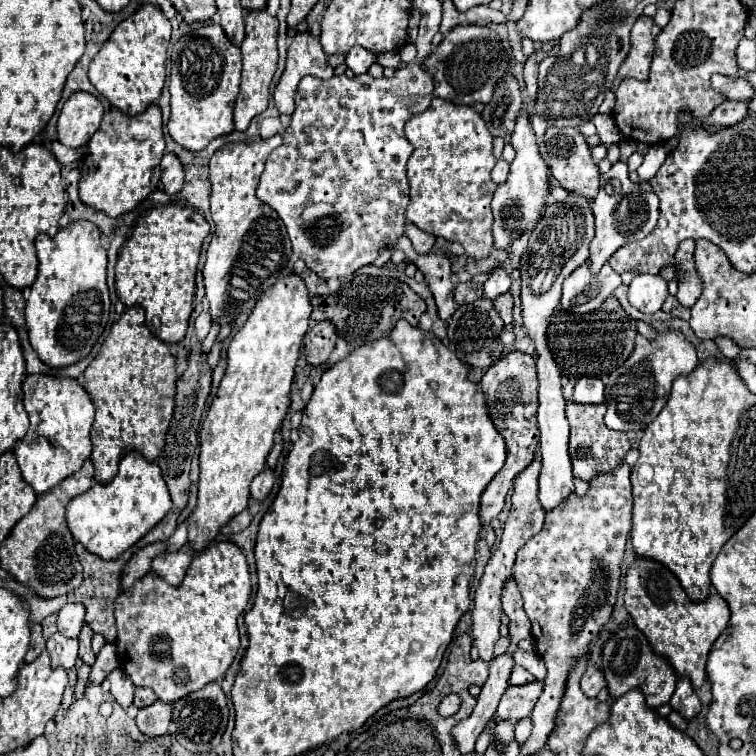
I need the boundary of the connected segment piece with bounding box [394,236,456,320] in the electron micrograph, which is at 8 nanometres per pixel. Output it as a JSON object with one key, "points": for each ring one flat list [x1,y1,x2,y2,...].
{"points":[[402,236,394,250,402,250,406,252,408,260,414,262,414,266,424,274,428,286,430,286,430,292,436,300,436,306,438,306,438,316,442,320,450,318,452,312,456,310,456,302,454,302,454,296,452,296,452,290,454,290,454,284,452,284,452,254,448,252,442,252,442,250,436,250,436,252,430,252,430,254,418,254,414,252,410,240,406,236]]}

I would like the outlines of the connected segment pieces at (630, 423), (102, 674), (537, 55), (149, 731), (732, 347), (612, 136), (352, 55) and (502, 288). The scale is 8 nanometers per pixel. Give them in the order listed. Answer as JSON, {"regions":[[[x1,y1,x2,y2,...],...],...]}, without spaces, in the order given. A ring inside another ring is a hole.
{"regions":[[[674,330,662,332,656,336,656,340,646,340,644,336,636,336,636,348,630,354,630,358,622,364,622,368,616,368,606,378,606,416,604,424,612,430,622,432,638,432,644,430,650,422,656,420,660,410,664,408,672,382,678,376,690,374,698,366,696,350,694,346]],[[106,644,100,654,96,656,96,662,92,666,92,672,90,672,90,682,104,682,104,678,114,670,118,668,120,664,116,662,116,646,114,644]],[[536,50,532,56,528,56,526,66,524,66,524,82,526,82,526,92,532,100,536,100,538,94,538,64,542,58,546,58,548,54,544,50]],[[156,700,152,706,142,708,136,716,136,726,142,734,158,738,168,734,168,726,172,720,172,706]],[[720,336,714,339,718,349,728,359,735,359,741,351,741,347,730,337]],[[596,114,592,118,592,122,596,124,596,130,598,130,598,136,604,144,614,144,614,142,620,142,622,134,618,132,616,124,614,124,614,118,612,114]],[[354,46,348,54,346,54,346,66,354,72,354,74,362,74,368,72,370,64,376,62,376,54,362,48,362,46]],[[494,268,490,272,490,278,484,282,484,298,498,298,500,294,508,292,510,290,510,276,506,270,502,268]]]}

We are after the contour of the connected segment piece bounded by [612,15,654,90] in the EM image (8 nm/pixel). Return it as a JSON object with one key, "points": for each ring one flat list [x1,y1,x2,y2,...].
{"points":[[642,15,634,28,632,28,632,48,622,62,622,68,618,70,618,76,614,80,612,90,624,80,624,78,636,78,636,80,646,80,650,72,650,62,654,54,654,36,652,36,652,26,654,20]]}

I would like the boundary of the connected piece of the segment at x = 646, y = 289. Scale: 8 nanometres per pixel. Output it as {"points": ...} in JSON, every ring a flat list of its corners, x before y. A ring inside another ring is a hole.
{"points":[[658,274,636,276,628,286,628,300,642,314,650,316,656,314,666,298,668,298,668,284]]}

